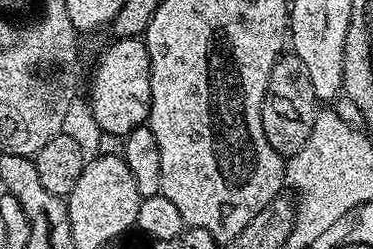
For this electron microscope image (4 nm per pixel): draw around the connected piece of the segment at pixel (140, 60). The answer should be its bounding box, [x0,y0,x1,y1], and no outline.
[90,36,150,138]

